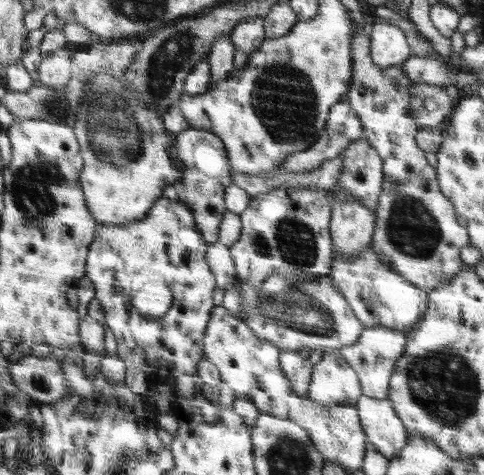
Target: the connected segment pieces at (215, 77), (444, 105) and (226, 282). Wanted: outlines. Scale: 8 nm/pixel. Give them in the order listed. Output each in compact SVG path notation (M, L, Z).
M231 33L217 38L212 43L207 59L210 63L211 84L226 80L234 68L233 58L235 52L231 41Z
M413 83L410 87L410 112L419 128L436 128L444 118L449 116L454 110L456 101L451 101L445 91L445 87L432 84Z
M218 241L208 245L206 261L217 288L225 290L230 284L238 282L234 260L228 246Z

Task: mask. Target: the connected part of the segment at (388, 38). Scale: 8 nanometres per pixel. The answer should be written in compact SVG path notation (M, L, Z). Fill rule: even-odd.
M377 17L369 37L369 53L379 69L400 66L411 55L405 32L389 20Z

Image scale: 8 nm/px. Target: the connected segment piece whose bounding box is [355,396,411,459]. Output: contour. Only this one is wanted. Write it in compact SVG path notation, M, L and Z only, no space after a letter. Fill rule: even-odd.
M362 396L355 406L368 442L387 459L398 455L411 436L398 419L392 402L388 398L377 400Z

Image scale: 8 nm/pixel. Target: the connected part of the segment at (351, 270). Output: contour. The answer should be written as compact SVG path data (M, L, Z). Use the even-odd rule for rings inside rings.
M371 244L353 257L341 257L335 252L330 276L334 289L344 296L356 319L360 320L365 328L385 327L408 333L424 318L428 307L427 294L394 272L390 266L386 266Z

